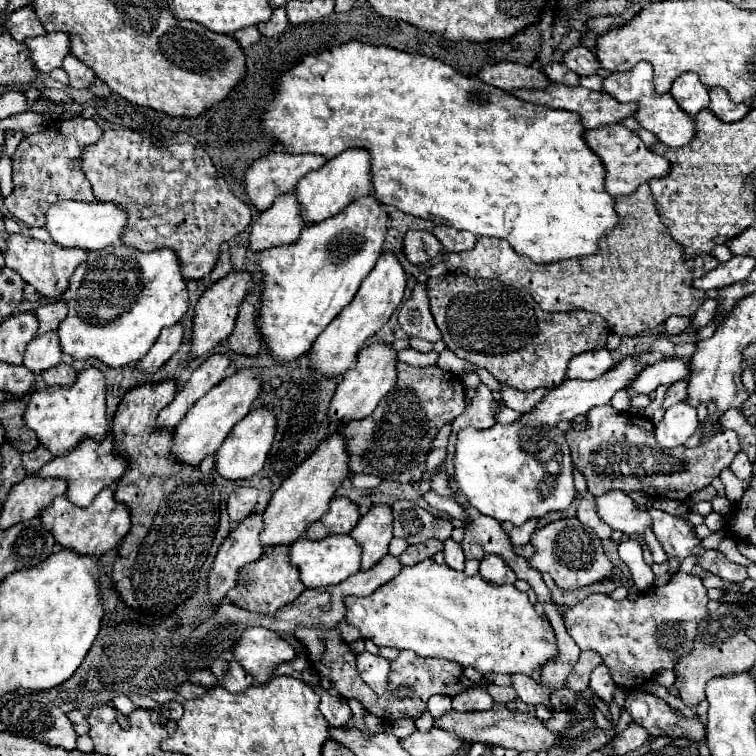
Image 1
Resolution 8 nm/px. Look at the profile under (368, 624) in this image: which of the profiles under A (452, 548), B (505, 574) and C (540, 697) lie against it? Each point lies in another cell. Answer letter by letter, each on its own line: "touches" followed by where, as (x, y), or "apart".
A: touches (452, 567)
B: touches (491, 584)
C: touches (521, 674)

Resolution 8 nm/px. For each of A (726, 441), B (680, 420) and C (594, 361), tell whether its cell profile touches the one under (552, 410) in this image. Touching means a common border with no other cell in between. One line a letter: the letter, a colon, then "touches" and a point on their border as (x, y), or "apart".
A: touches (597, 405)
B: apart
C: touches (592, 379)

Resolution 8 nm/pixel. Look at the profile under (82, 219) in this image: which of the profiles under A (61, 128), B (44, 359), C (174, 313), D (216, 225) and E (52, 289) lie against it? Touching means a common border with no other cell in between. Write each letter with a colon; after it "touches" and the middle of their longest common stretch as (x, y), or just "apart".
A: touches (63, 200)
B: apart
C: touches (103, 248)
D: touches (121, 209)
E: touches (68, 248)

